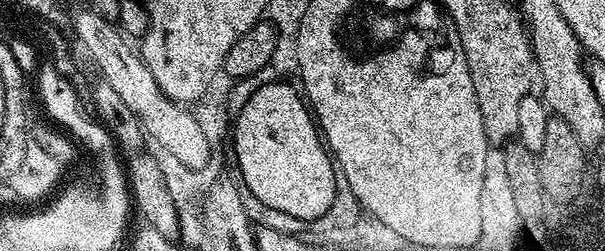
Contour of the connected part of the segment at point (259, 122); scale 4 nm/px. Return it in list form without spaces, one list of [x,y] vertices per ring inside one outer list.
[[[276,79],[270,85],[262,85],[259,90],[251,96],[249,103],[245,103],[245,107],[238,110],[237,116],[233,121],[233,141],[235,137],[235,157],[239,160],[239,169],[243,172],[241,178],[242,184],[247,185],[253,194],[257,195],[262,202],[267,203],[269,207],[275,207],[278,211],[283,211],[286,215],[296,216],[306,223],[312,223],[323,217],[331,209],[331,204],[335,201],[335,177],[337,181],[337,169],[333,164],[333,158],[325,144],[324,138],[321,136],[320,130],[317,128],[316,118],[313,116],[310,108],[305,104],[304,98],[301,96],[300,90],[295,89],[291,85],[282,85],[282,80]]]

